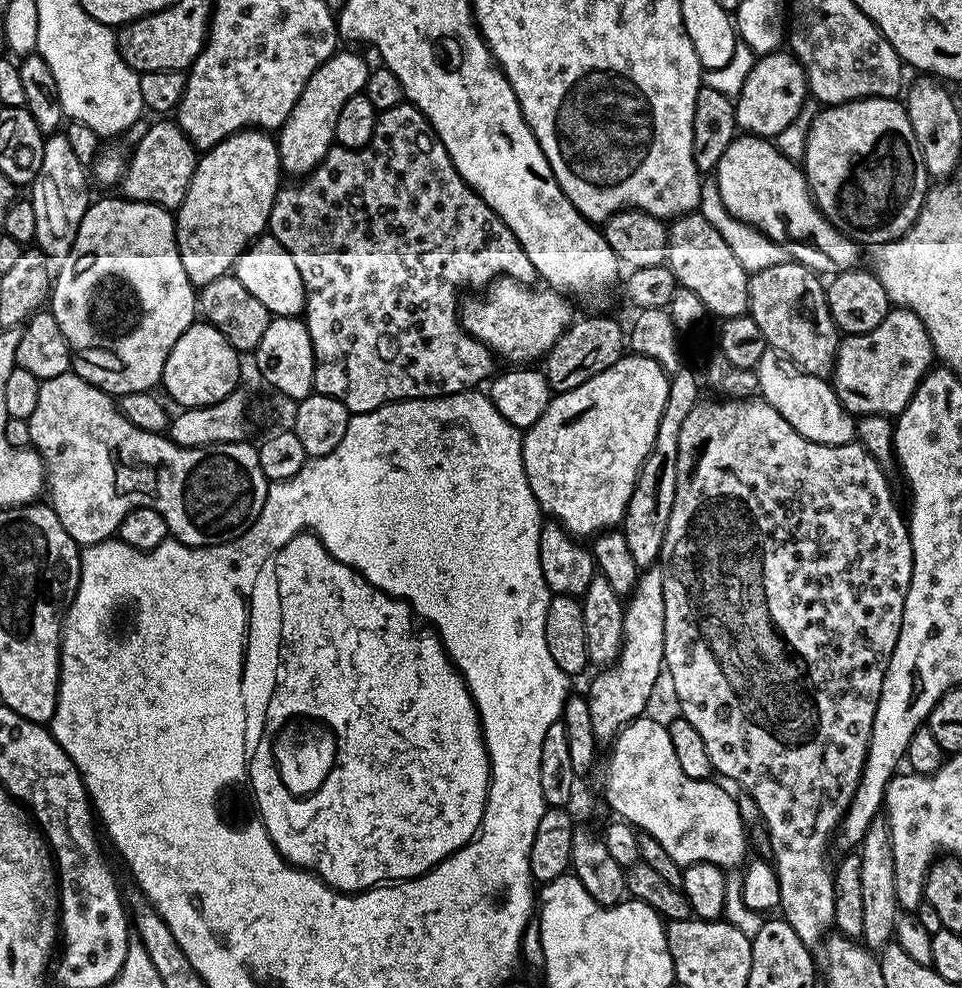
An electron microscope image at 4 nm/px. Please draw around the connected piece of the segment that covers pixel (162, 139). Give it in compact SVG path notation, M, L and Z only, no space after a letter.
M160 118L140 136L132 156L127 157L124 174L118 185L123 199L156 204L159 208L175 210L186 198L186 190L190 186L190 178L194 178L198 150L186 138L186 134L172 118Z

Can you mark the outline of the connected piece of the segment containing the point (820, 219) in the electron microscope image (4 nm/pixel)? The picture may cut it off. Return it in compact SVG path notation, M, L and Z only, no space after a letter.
M751 134L737 135L736 139L730 142L730 146L726 146L726 154L722 154L722 162L718 162L714 179L718 182L724 208L731 216L752 224L759 232L765 232L774 242L783 244L795 263L804 264L817 274L851 272L859 265L856 263L860 260L861 245L849 236L843 236L821 214L812 198L807 176L798 167L797 161L786 158L777 150L771 139Z

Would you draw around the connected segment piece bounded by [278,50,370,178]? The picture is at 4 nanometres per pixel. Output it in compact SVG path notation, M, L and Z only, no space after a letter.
M337 50L330 59L322 62L322 66L318 66L318 70L314 70L314 74L310 74L310 82L306 82L298 102L294 102L294 110L290 110L286 122L278 130L280 167L287 175L289 172L296 176L292 178L307 177L324 161L334 146L334 126L338 126L338 113L346 102L350 102L350 98L363 93L369 71L370 64L358 53Z

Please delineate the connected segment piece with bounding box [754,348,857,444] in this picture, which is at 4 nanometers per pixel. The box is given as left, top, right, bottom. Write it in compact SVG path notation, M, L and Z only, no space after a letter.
M774 348L762 354L762 362L754 369L759 395L767 404L774 406L802 438L819 444L851 444L857 439L857 421L847 412L836 397L836 390L823 376L803 372L799 366Z

